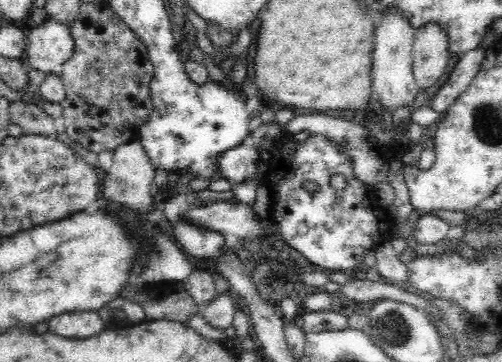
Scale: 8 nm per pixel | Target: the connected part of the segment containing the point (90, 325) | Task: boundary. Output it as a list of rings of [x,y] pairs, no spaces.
[[[94,311],[62,313],[49,318],[46,322],[47,332],[66,338],[86,338],[106,328],[105,322]]]

